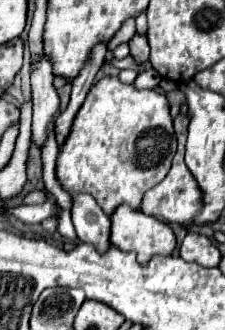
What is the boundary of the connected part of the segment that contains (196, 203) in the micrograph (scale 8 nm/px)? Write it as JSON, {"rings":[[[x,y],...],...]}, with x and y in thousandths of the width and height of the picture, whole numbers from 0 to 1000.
{"rings":[[[791,345],[773,358],[773,394],[791,412],[791,461],[764,485],[764,509],[747,521],[747,533],[684,570],[667,570],[667,582],[649,582],[649,594],[631,600],[631,642],[667,648],[684,661],[720,661],[729,673],[800,673],[827,679],[836,667],[862,661],[862,648],[880,648],[880,636],[898,630],[898,582],[871,564],[871,545],[853,539],[844,515],[818,497],[818,436],[827,436],[827,394],[836,394],[836,345]]]}

